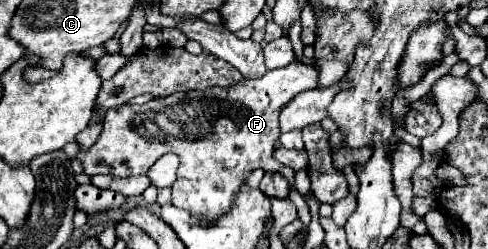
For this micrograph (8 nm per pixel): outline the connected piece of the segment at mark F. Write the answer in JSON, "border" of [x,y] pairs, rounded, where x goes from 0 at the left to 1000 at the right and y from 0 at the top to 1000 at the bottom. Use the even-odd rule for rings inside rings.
{"border":[[[600,245],[592,253],[592,269],[576,269],[576,277],[559,277],[559,285],[547,285],[543,309],[535,317],[498,317],[490,325],[482,349],[428,349],[428,357],[412,357],[412,365],[383,365],[383,373],[363,373],[363,382],[346,382],[338,398],[318,398],[318,406],[305,406],[297,422],[248,422],[248,430],[236,430],[236,438],[223,438],[219,462],[215,462],[215,494],[211,494],[211,526],[199,558],[199,574],[182,598],[182,606],[162,606],[162,639],[170,655],[170,679],[178,703],[199,703],[199,695],[215,695],[215,703],[236,703],[236,711],[273,711],[273,703],[293,703],[301,695],[301,679],[338,614],[363,614],[371,655],[367,655],[367,679],[363,679],[363,727],[355,735],[350,759],[350,815],[359,831],[371,831],[371,839],[383,839],[383,847],[395,847],[404,863],[420,863],[428,880],[436,880],[436,863],[457,863],[465,839],[469,839],[469,815],[477,807],[477,767],[486,767],[486,719],[494,719],[494,703],[502,703],[502,687],[523,687],[523,679],[543,679],[543,687],[559,687],[559,695],[572,695],[588,719],[592,735],[592,759],[600,759],[605,743],[605,687],[596,687],[592,671],[576,663],[564,631],[559,631],[559,606],[568,598],[568,566],[572,566],[572,542],[576,542],[576,518],[572,518],[572,438],[584,430],[605,382],[613,382],[617,365],[625,357],[645,357],[654,341],[654,277],[645,261],[621,261],[613,245]]]}

